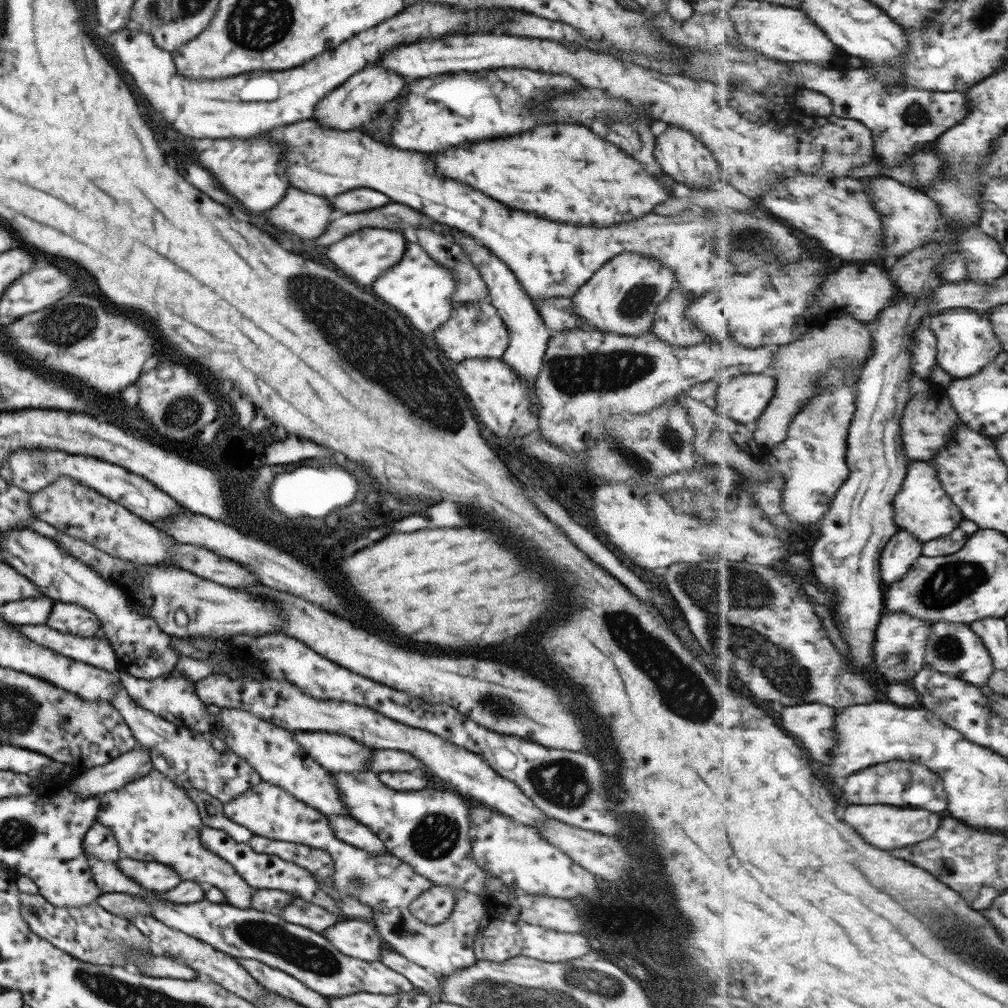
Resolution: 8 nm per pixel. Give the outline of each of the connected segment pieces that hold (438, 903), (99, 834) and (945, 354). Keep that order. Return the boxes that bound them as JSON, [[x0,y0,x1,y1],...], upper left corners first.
[[408,885,455,925],[81,821,121,863],[927,308,1004,380]]

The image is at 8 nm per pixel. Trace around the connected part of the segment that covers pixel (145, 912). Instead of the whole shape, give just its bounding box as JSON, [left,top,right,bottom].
[96,892,152,918]

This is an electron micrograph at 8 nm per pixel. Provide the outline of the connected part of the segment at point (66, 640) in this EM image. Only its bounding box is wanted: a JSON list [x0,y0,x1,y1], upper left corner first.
[16,625,120,673]

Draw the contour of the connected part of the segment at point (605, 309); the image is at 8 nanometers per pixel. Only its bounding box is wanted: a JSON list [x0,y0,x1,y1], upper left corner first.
[570,253,674,337]

